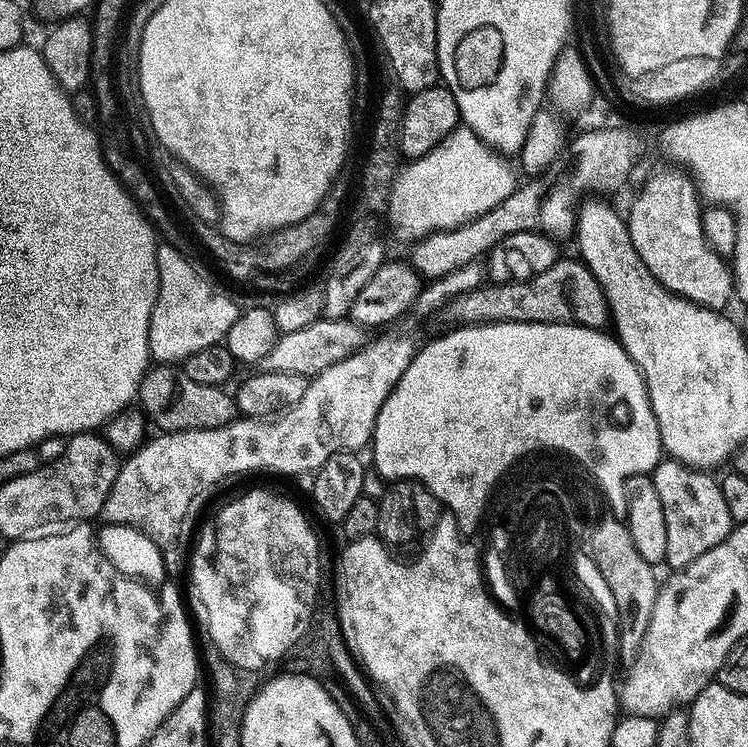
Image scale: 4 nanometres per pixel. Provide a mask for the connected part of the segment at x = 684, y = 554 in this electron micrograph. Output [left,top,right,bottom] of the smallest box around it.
[650,458,732,569]

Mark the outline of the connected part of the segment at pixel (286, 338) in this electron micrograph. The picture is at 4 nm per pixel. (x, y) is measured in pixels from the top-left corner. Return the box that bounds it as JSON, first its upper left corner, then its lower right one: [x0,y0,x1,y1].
[262,318,366,378]

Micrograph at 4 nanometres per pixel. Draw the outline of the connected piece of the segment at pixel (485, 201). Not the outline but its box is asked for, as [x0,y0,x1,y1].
[386,126,515,244]

